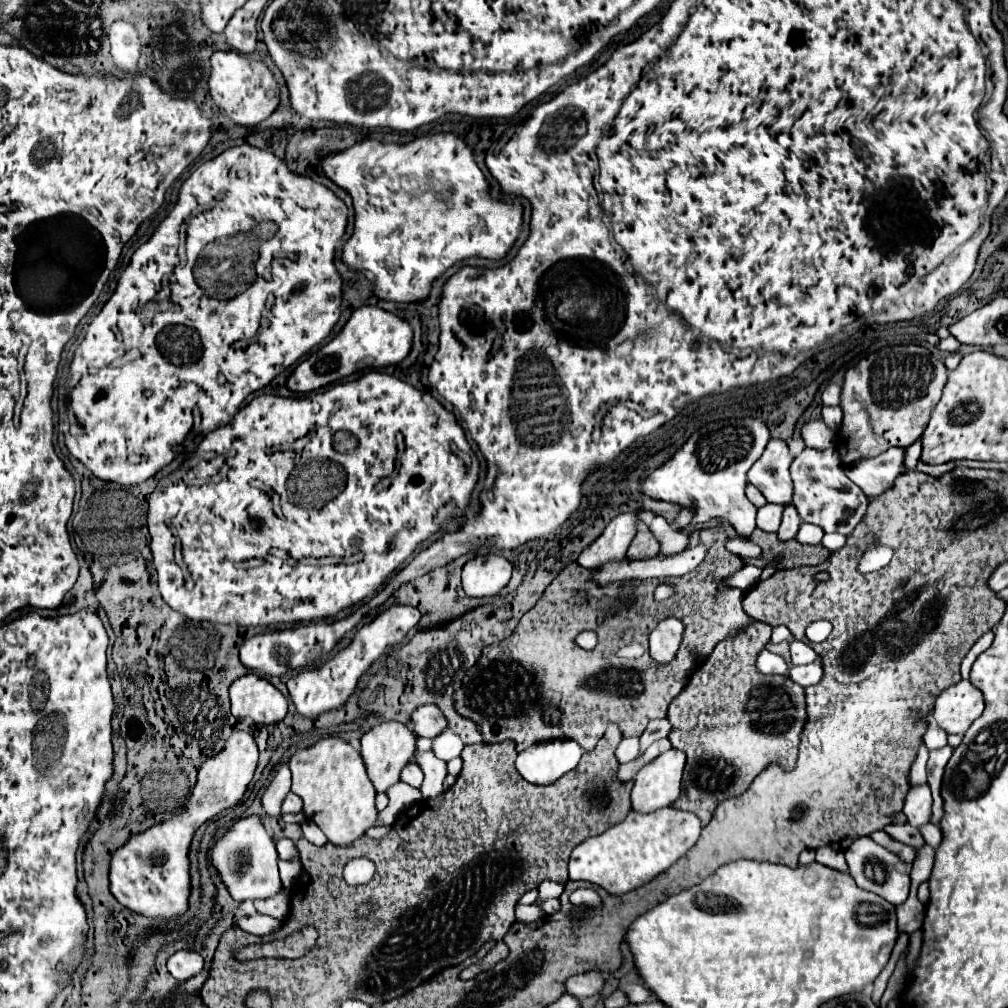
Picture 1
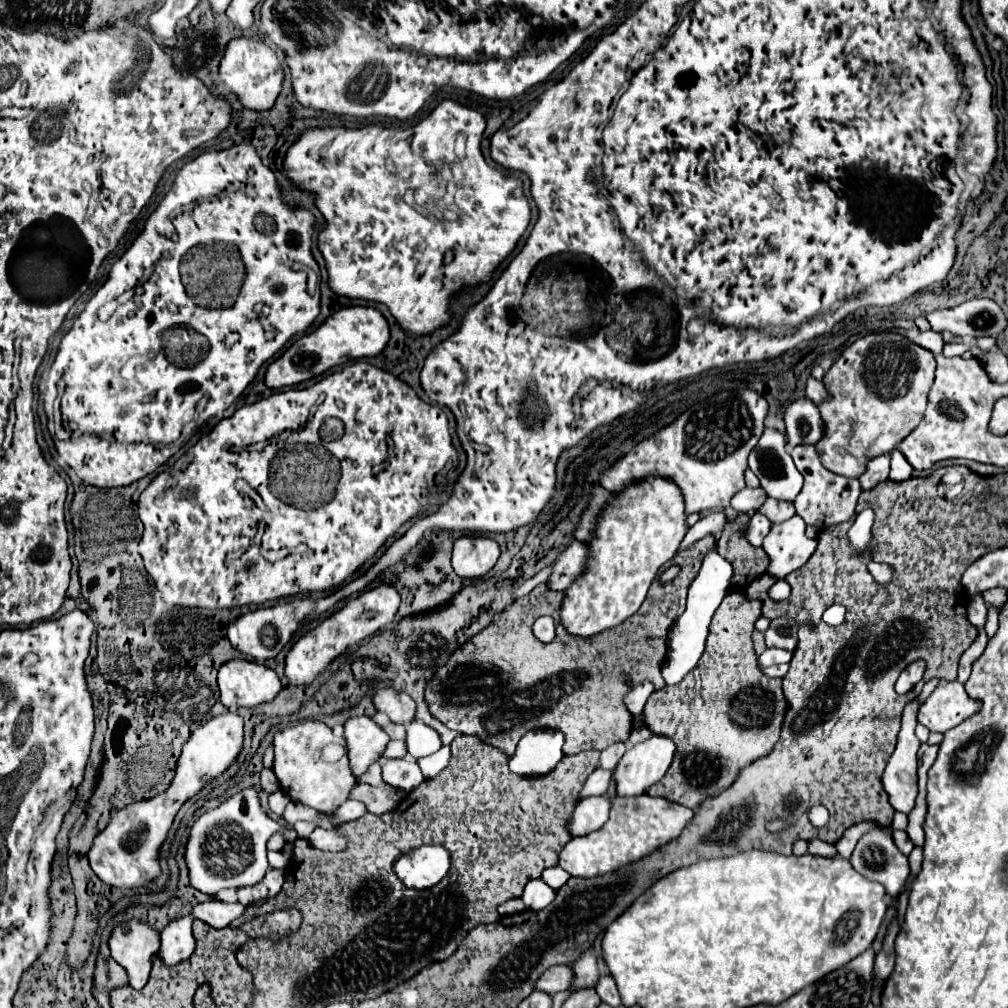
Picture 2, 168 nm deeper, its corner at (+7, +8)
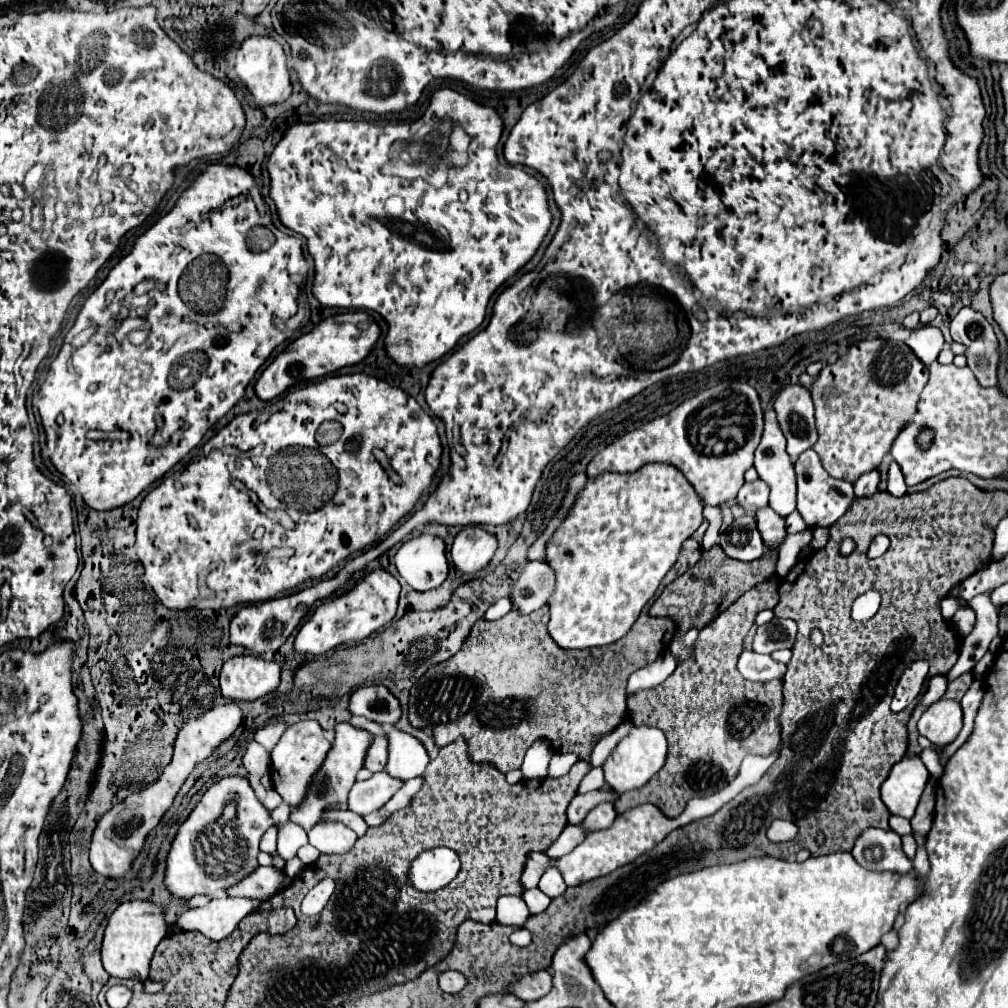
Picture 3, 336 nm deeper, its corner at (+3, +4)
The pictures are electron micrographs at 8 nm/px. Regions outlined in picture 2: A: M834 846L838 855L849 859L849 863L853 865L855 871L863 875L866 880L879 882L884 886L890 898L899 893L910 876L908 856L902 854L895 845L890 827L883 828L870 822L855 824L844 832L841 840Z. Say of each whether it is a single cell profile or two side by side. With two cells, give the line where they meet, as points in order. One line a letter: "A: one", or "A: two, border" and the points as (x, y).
A: two, border (891, 832), (876, 827), (869, 829), (855, 843), (849, 859)

